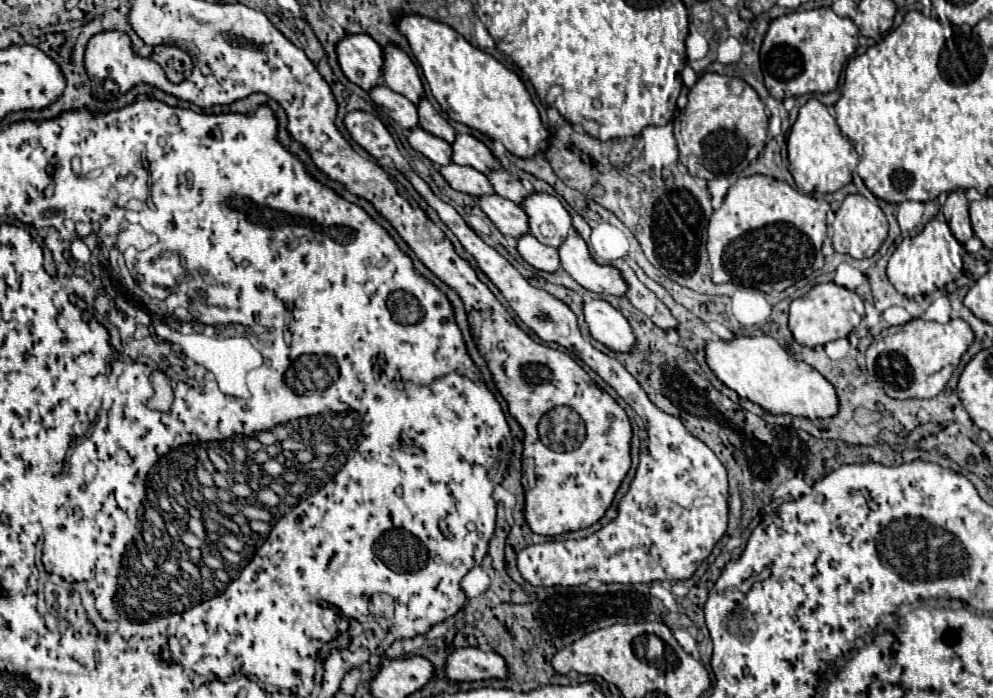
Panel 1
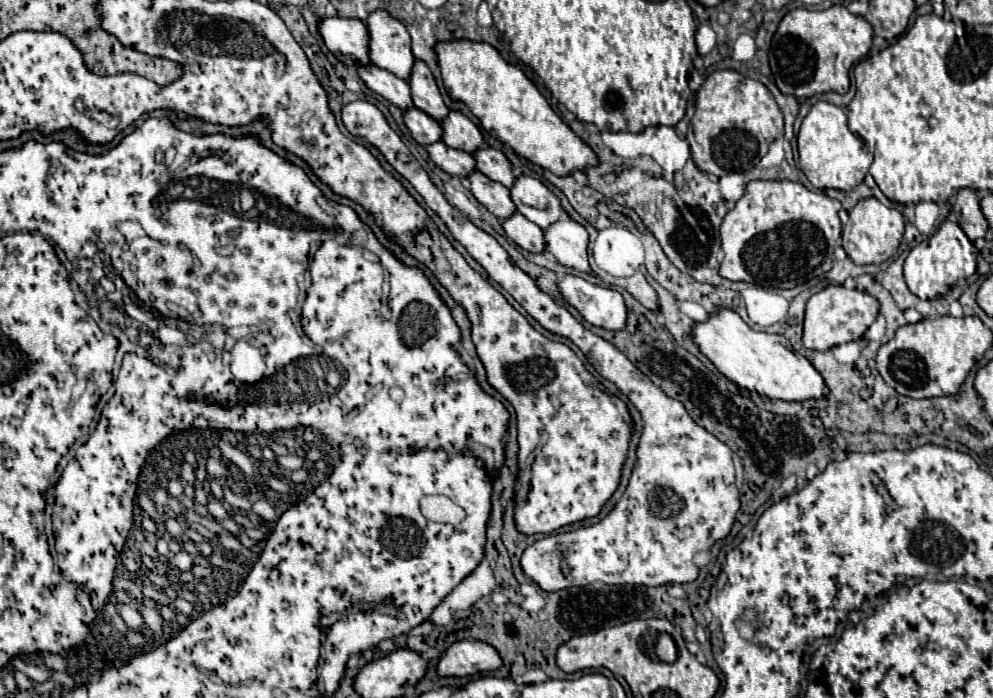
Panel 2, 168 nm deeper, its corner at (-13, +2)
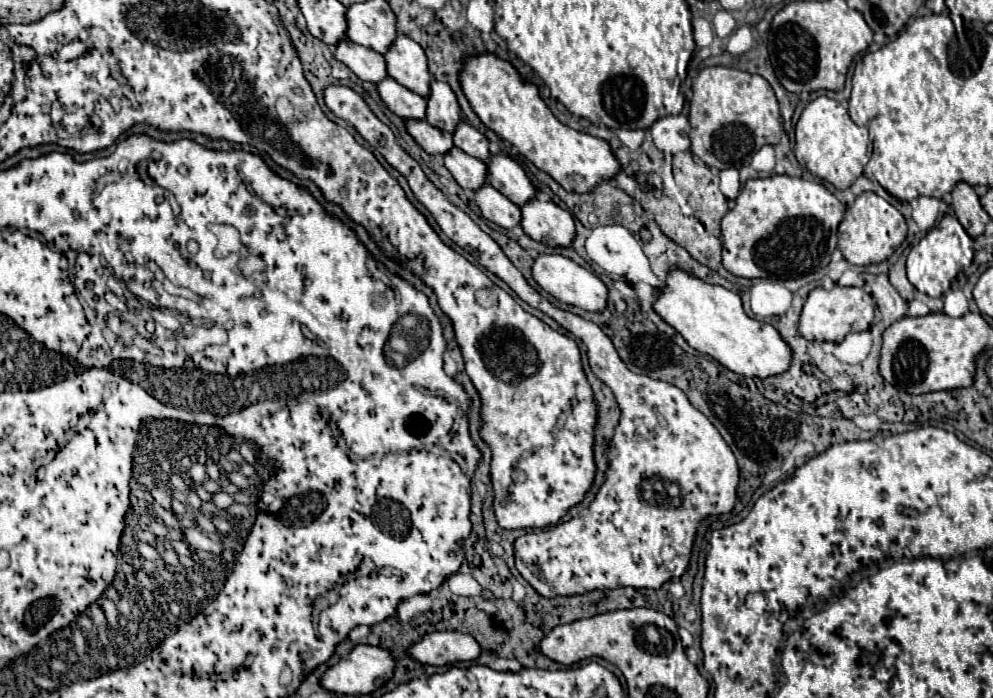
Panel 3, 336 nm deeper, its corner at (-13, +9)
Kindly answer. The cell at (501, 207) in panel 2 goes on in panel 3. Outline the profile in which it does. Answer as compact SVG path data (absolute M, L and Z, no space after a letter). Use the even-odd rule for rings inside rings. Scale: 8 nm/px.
M453 148L451 152L445 154L445 166L463 190L475 192L483 184L487 184L487 178L489 178L487 164L473 158L473 156L467 156L459 148Z

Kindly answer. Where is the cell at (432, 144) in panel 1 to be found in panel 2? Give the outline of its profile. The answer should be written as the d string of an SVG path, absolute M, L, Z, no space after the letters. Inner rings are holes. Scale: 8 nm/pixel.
M409 107L403 111L403 121L405 127L409 129L411 137L419 143L419 145L431 145L435 141L441 141L441 127L435 119L431 119L431 115L419 111L417 107Z

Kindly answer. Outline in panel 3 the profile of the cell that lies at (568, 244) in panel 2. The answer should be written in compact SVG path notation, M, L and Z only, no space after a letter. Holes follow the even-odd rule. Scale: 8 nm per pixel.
M531 200L521 208L521 228L549 248L569 248L577 236L573 216L555 202Z

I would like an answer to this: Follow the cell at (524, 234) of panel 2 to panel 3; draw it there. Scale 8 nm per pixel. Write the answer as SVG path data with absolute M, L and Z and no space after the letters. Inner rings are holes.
M485 184L475 192L475 202L481 208L483 216L497 226L507 230L521 226L521 208L517 204L511 204L511 200L507 200L507 196L501 192L495 192L491 184Z

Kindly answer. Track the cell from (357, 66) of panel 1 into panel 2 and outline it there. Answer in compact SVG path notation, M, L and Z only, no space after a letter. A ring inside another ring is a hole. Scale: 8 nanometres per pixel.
M323 17L319 19L317 29L327 49L343 65L369 65L369 33L363 21L347 17Z

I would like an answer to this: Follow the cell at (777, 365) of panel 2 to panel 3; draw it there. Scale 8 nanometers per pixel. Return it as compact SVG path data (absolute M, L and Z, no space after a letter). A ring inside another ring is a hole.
M669 272L665 288L659 290L655 312L667 324L671 324L691 348L701 354L709 354L735 374L751 378L769 378L785 374L791 368L793 350L781 338L773 324L749 318L743 312L741 298L737 292L725 290L723 286L707 284L699 278L693 278L689 272Z

